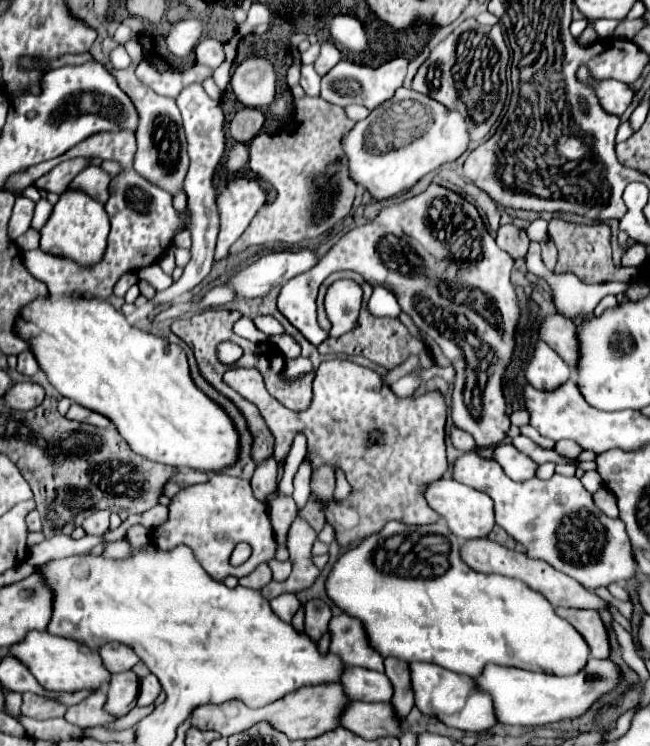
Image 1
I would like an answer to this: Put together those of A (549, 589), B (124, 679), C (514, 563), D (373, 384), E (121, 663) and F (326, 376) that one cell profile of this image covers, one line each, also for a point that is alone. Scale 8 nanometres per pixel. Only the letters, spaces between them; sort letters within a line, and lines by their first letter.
A C
B
D F
E

